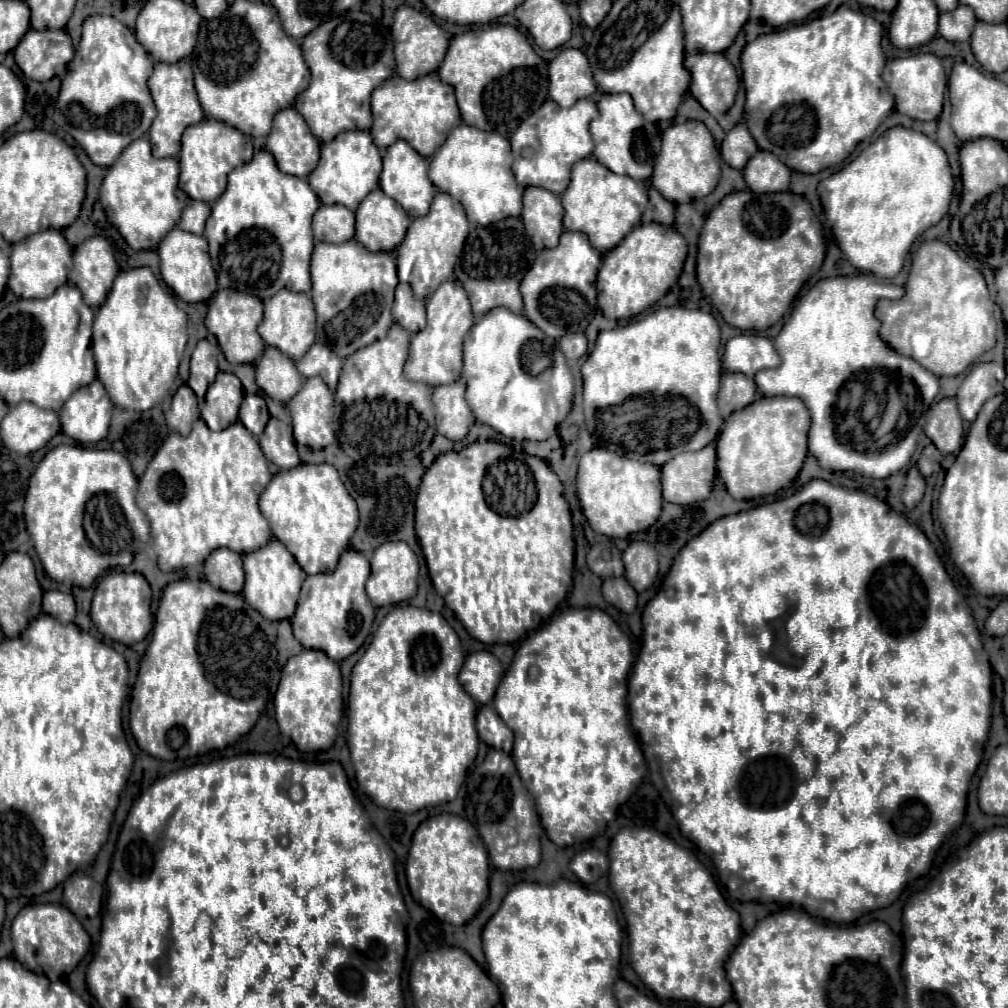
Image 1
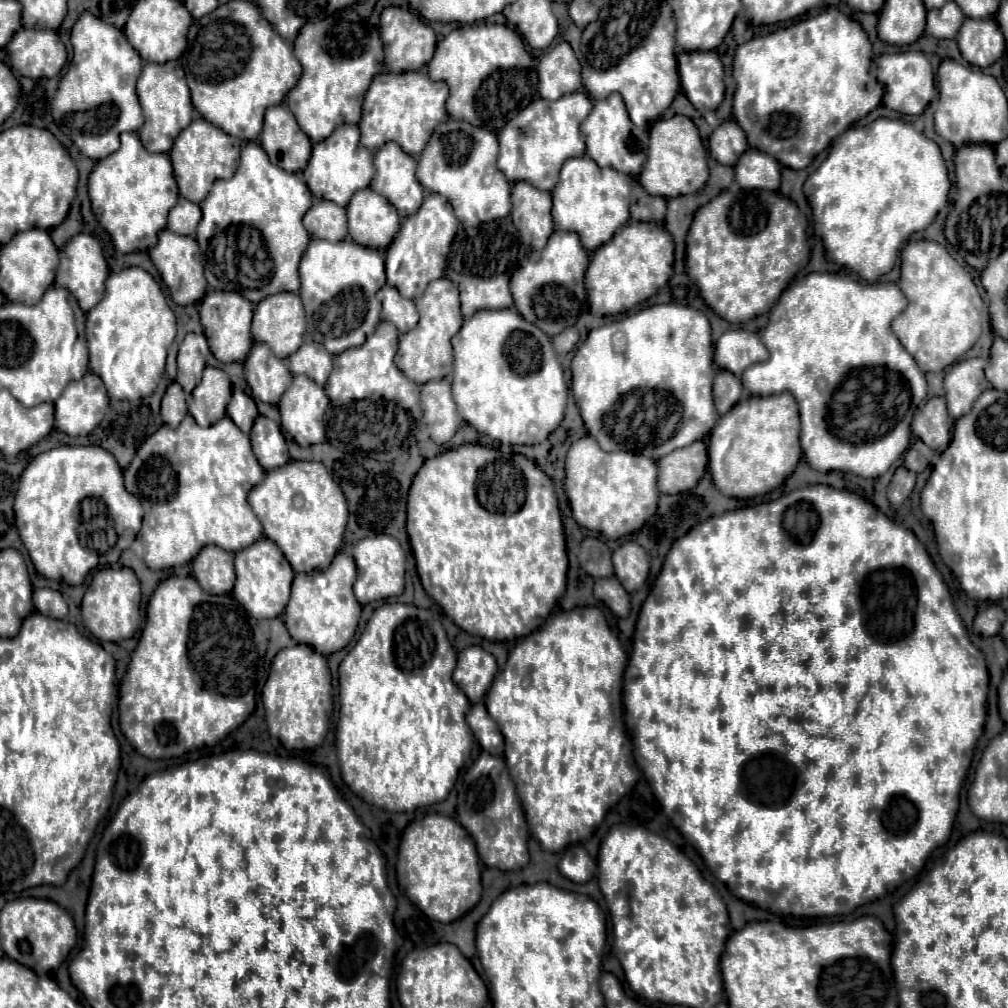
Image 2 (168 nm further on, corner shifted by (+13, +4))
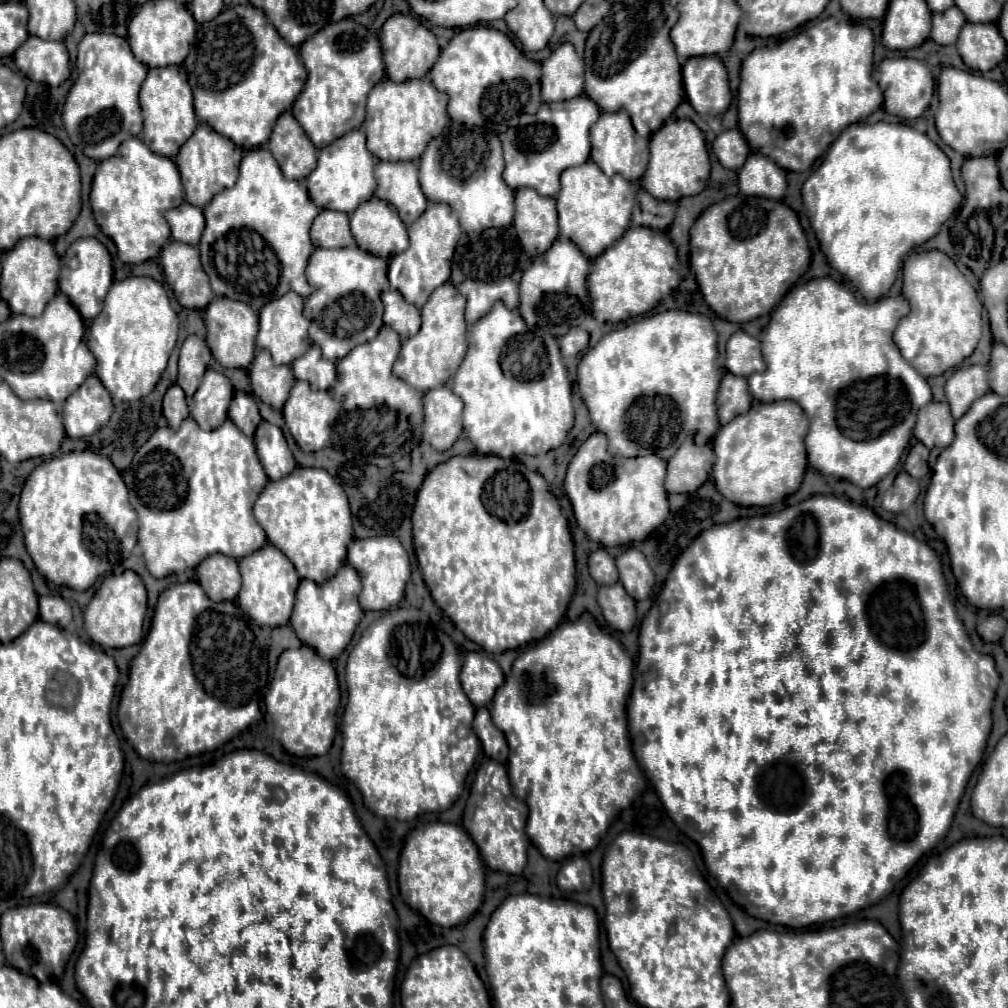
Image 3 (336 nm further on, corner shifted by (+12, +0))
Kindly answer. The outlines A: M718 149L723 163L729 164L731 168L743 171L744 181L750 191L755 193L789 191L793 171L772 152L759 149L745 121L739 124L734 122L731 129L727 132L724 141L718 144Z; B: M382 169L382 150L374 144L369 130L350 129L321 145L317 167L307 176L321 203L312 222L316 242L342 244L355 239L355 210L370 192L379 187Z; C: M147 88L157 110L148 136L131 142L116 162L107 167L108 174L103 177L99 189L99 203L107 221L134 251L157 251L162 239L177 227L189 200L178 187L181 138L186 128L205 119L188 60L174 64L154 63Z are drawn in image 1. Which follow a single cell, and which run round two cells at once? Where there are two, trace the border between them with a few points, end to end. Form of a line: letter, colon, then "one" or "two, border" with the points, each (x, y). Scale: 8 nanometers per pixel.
A: two, border (759, 151), (745, 163), (743, 170)
B: two, border (321, 204), (339, 203), (354, 211)
C: two, border (148, 136), (151, 152), (156, 157), (171, 156), (177, 158)

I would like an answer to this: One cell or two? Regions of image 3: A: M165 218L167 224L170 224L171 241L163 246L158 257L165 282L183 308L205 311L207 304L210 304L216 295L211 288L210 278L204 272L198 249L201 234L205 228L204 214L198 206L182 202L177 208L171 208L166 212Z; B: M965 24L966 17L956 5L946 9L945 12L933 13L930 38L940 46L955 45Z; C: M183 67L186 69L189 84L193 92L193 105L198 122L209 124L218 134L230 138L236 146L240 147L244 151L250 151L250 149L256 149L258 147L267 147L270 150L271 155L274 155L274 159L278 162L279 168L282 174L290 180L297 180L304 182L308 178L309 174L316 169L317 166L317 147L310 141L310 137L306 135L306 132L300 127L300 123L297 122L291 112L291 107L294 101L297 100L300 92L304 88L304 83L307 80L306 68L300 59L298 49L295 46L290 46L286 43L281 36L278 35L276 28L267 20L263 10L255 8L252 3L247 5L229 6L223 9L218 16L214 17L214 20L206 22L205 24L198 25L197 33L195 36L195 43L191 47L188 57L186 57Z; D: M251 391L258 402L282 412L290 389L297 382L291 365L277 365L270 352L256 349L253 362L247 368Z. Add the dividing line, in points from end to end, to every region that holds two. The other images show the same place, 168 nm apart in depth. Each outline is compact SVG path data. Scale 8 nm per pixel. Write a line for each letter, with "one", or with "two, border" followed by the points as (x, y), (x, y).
A: two, border (171, 240), (175, 239), (178, 242), (189, 243), (197, 247)
B: one
C: two, border (290, 109), (286, 109), (274, 121), (266, 145)
D: one

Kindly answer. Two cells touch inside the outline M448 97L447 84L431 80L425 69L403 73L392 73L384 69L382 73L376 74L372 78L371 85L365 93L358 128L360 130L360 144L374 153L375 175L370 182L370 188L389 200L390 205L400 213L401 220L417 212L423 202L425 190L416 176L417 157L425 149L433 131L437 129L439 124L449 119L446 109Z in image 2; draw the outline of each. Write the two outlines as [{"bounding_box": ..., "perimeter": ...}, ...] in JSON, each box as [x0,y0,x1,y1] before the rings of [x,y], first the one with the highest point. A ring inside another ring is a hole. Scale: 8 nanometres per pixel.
[{"bounding_box":[358,69,449,157],"perimeter":[[[385,69],[372,78],[362,105],[358,128],[360,144],[373,152],[392,141],[404,152],[418,157],[425,149],[433,131],[449,119],[446,100],[449,88],[445,82],[431,80],[425,69],[403,73],[392,73]]]},{"bounding_box":[370,141,425,220],"perimeter":[[[392,141],[373,153],[375,175],[370,182],[370,188],[389,200],[390,205],[400,213],[401,220],[412,216],[421,207],[425,195],[425,190],[416,176],[417,158],[404,152],[399,144]]]}]

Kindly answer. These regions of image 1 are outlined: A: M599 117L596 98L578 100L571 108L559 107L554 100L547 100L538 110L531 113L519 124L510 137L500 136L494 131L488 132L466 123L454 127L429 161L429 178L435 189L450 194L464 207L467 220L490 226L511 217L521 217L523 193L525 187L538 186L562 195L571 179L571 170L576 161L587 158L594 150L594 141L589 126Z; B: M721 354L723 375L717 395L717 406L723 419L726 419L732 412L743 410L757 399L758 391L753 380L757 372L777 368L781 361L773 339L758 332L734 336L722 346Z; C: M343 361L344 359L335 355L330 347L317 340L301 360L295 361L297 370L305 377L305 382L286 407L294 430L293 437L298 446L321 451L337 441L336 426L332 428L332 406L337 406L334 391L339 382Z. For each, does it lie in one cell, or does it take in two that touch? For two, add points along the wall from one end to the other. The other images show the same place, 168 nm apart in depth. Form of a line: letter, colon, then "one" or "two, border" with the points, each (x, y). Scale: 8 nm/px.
A: two, border (509, 137), (509, 147), (512, 154), (510, 169), (514, 179), (524, 187)
B: two, border (723, 373), (739, 372), (752, 378)
C: two, border (305, 379), (317, 375), (333, 392)

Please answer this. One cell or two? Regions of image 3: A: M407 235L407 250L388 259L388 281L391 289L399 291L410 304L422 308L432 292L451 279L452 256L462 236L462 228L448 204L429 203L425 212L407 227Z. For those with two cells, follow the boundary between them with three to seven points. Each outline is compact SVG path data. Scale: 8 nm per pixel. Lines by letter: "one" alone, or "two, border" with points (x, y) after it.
A: one

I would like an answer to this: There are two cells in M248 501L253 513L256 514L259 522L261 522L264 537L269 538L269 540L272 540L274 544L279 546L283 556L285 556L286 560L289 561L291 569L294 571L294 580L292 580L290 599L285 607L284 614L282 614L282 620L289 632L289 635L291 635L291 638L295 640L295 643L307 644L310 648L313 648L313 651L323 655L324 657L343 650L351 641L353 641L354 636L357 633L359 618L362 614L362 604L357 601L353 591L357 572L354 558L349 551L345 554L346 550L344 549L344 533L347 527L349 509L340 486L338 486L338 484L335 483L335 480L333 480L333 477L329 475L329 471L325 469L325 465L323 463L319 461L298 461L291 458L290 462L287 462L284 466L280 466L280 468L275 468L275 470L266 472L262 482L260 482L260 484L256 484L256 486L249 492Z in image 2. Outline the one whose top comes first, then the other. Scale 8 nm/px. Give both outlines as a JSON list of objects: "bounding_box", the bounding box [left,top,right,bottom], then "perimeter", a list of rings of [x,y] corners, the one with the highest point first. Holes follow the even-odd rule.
[{"bounding_box":[249,459,348,573],"perimeter":[[[290,459],[284,466],[266,472],[260,484],[251,489],[249,505],[263,527],[264,537],[279,546],[294,573],[311,573],[325,570],[333,558],[344,550],[344,533],[348,522],[348,503],[340,486],[335,483],[325,465],[319,461]]]},{"bounding_box":[282,551,362,657],"perimeter":[[[339,551],[325,570],[294,573],[290,599],[282,620],[295,643],[307,644],[324,657],[343,650],[358,630],[362,604],[354,596],[356,565],[351,552]]]}]

